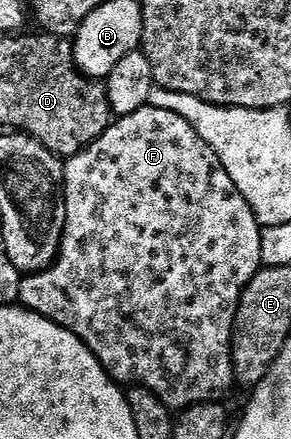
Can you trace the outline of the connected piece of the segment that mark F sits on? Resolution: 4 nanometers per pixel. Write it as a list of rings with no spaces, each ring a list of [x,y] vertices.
[[[147,106],[147,107],[144,107],[144,108],[141,108],[141,109],[140,109],[140,110],[136,110],[136,111],[135,111],[135,112],[133,112],[133,113],[132,113],[132,114],[128,114],[128,115],[127,115],[127,116],[124,116],[124,117],[121,117],[121,118],[118,118],[118,119],[115,119],[115,120],[114,120],[114,121],[113,121],[113,123],[111,123],[111,125],[110,125],[110,128],[109,128],[109,129],[108,129],[108,131],[106,131],[106,132],[105,132],[105,133],[104,133],[104,134],[103,134],[103,136],[101,136],[101,137],[100,137],[100,139],[99,139],[99,140],[97,140],[97,141],[96,141],[96,142],[92,142],[92,143],[91,143],[91,144],[90,144],[90,145],[89,145],[89,146],[88,146],[88,147],[86,147],[86,148],[85,148],[85,150],[84,150],[84,151],[82,151],[82,152],[77,152],[77,153],[76,153],[76,155],[74,155],[74,156],[71,156],[71,157],[69,157],[69,159],[67,159],[67,160],[66,160],[66,161],[65,161],[65,164],[64,164],[64,199],[65,199],[65,202],[66,202],[66,225],[65,225],[65,226],[64,226],[64,234],[63,234],[63,235],[62,235],[62,245],[61,245],[61,246],[60,246],[60,250],[59,250],[59,251],[58,251],[58,259],[57,259],[57,260],[55,260],[55,262],[54,262],[54,265],[52,265],[52,266],[51,266],[51,267],[50,267],[50,268],[46,268],[46,269],[45,269],[45,270],[44,270],[44,271],[42,271],[42,272],[35,272],[35,273],[33,273],[33,274],[30,274],[30,275],[27,275],[27,276],[26,276],[26,277],[25,277],[25,279],[23,279],[23,281],[22,281],[22,284],[21,284],[21,286],[19,286],[19,287],[18,287],[18,299],[17,299],[17,303],[18,303],[18,304],[19,304],[19,305],[21,305],[21,307],[24,307],[24,308],[27,308],[27,310],[28,310],[28,311],[30,311],[30,312],[35,312],[35,313],[36,313],[36,314],[40,314],[40,315],[41,315],[41,316],[46,316],[46,317],[48,317],[48,319],[49,319],[49,320],[51,320],[51,321],[52,321],[52,322],[56,322],[56,323],[57,323],[57,324],[59,324],[59,325],[60,325],[60,327],[61,327],[61,328],[66,328],[66,329],[68,329],[68,331],[70,331],[70,332],[71,332],[71,333],[72,333],[72,334],[76,334],[76,335],[77,335],[77,336],[79,336],[79,337],[80,337],[80,338],[81,338],[81,339],[82,339],[82,341],[83,341],[83,342],[84,342],[84,343],[86,343],[86,345],[87,345],[87,346],[88,346],[88,350],[92,350],[92,354],[93,354],[93,355],[94,355],[94,357],[96,357],[96,358],[97,358],[97,359],[98,359],[98,361],[100,361],[100,362],[101,362],[101,363],[102,363],[102,368],[103,368],[103,369],[104,369],[104,370],[105,370],[105,371],[106,371],[106,373],[107,373],[107,374],[109,374],[109,375],[110,375],[110,377],[111,377],[111,378],[112,378],[112,379],[113,379],[113,380],[117,380],[117,381],[118,381],[118,383],[119,383],[119,385],[122,385],[122,386],[134,386],[134,385],[137,385],[137,384],[139,384],[139,385],[141,385],[141,387],[144,387],[144,388],[147,388],[147,389],[148,389],[148,390],[152,390],[152,394],[156,394],[156,398],[160,398],[160,402],[164,402],[164,406],[165,406],[165,407],[166,407],[166,408],[168,408],[168,409],[171,409],[171,410],[183,410],[183,409],[186,409],[186,408],[188,408],[188,407],[192,407],[192,406],[196,406],[196,405],[197,405],[197,404],[204,404],[204,403],[212,403],[212,402],[214,402],[214,401],[217,401],[217,402],[222,402],[222,401],[225,401],[225,400],[226,400],[226,398],[225,398],[225,396],[226,396],[226,395],[228,395],[228,394],[229,394],[229,392],[230,392],[230,387],[232,387],[232,386],[233,386],[233,387],[235,387],[235,384],[236,384],[236,381],[235,381],[235,379],[234,379],[234,363],[233,363],[233,362],[232,362],[232,354],[231,354],[231,353],[230,353],[230,345],[231,345],[231,344],[233,344],[233,343],[234,343],[234,323],[235,323],[235,322],[236,322],[236,310],[237,310],[237,309],[238,309],[238,307],[239,307],[239,306],[240,306],[240,298],[241,298],[241,297],[242,297],[242,295],[243,295],[243,294],[244,294],[244,290],[245,290],[245,289],[246,289],[246,287],[247,287],[247,286],[248,286],[248,282],[252,282],[252,278],[253,278],[253,277],[254,277],[254,275],[256,275],[256,274],[257,274],[257,273],[258,273],[258,270],[259,270],[259,268],[261,268],[261,267],[263,267],[263,262],[262,262],[262,259],[261,259],[261,258],[260,258],[260,238],[261,238],[261,237],[262,237],[262,228],[261,228],[261,227],[260,227],[260,225],[259,225],[259,223],[258,223],[258,219],[257,219],[257,218],[256,218],[256,214],[252,214],[252,206],[248,206],[248,202],[244,202],[244,194],[240,194],[240,190],[236,190],[236,182],[232,182],[232,178],[228,178],[228,170],[224,170],[224,166],[223,166],[223,165],[222,165],[222,163],[221,163],[221,162],[220,162],[220,158],[216,158],[216,154],[215,154],[215,153],[214,153],[214,151],[213,151],[213,150],[212,150],[212,146],[208,146],[208,142],[204,142],[204,138],[200,138],[200,134],[199,134],[199,133],[198,133],[198,131],[197,131],[197,130],[196,130],[196,129],[194,129],[194,127],[192,127],[192,125],[191,125],[191,124],[190,124],[190,123],[189,123],[189,122],[188,122],[188,121],[186,121],[186,120],[185,120],[185,119],[184,119],[184,118],[180,118],[180,114],[172,114],[172,110],[160,110],[160,109],[159,109],[159,108],[151,108],[151,107],[149,107],[149,106]]]

